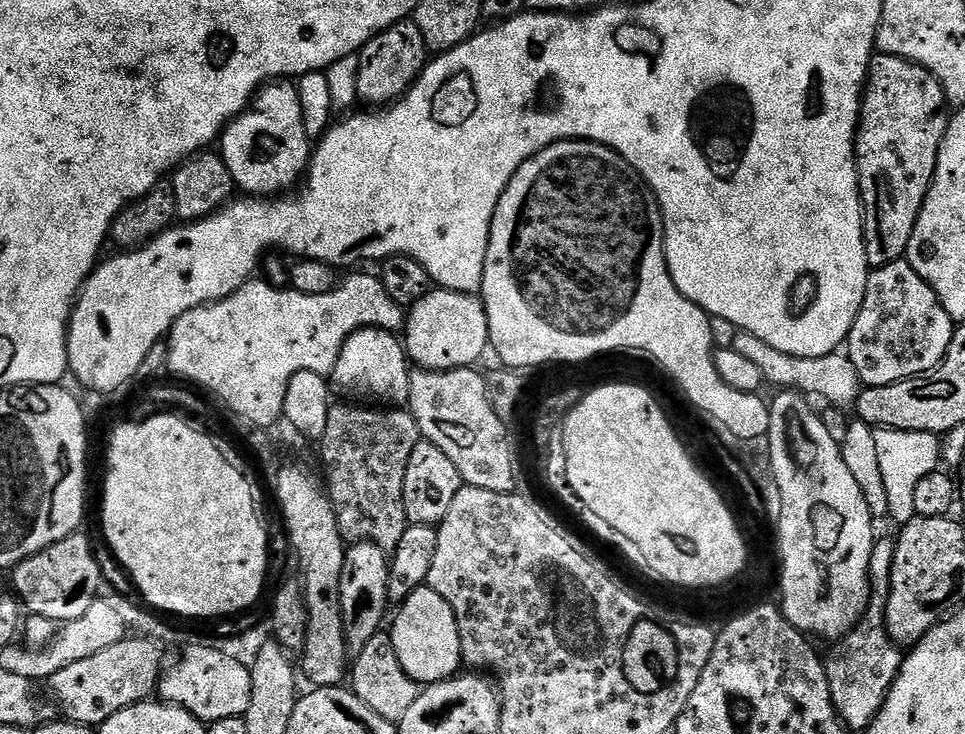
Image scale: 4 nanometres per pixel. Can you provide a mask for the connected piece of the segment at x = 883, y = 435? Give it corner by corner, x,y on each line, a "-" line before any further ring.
877,428
874,431
874,442
878,442
878,466
882,470
882,482
886,482
886,498
888,499
887,519
893,520
896,526
909,524
916,519
914,510
914,489
918,482
926,478
926,474
937,471
942,464
942,440
934,432
907,432
893,428

